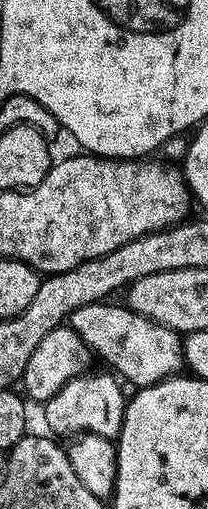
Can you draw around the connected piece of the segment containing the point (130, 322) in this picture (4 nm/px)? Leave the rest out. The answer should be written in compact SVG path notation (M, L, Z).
M113 304L106 316L106 359L120 369L119 377L125 383L133 382L136 388L152 386L164 378L179 375L186 366L181 335L129 310L124 304Z

